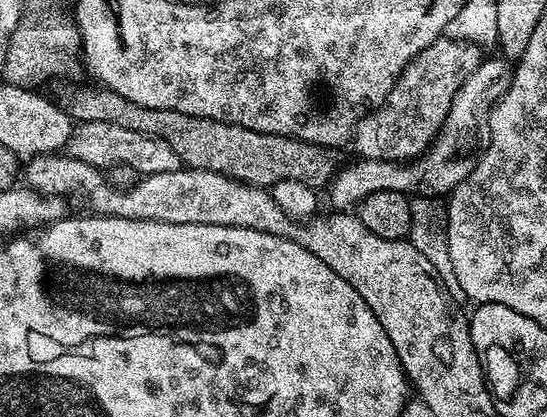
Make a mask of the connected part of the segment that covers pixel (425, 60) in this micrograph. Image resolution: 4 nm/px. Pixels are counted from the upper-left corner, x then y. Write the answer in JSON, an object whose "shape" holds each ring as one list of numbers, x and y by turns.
{"shape":[[442,35,435,43,423,47,423,51,409,60,404,71,394,81,385,102,365,116,357,126,355,142,361,148,360,156,401,163,420,157,443,127,459,87,463,87,467,75,471,75,471,71,475,71,482,60,483,53,478,46,448,35]]}

